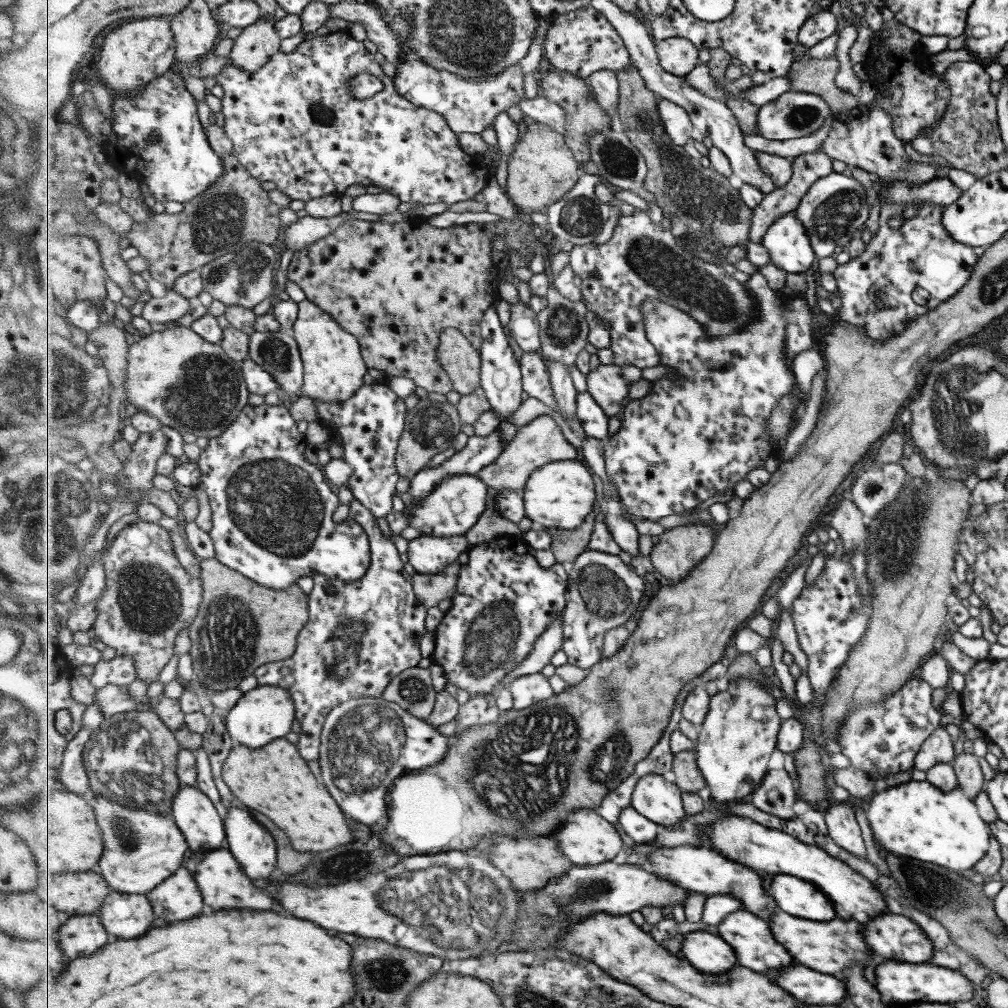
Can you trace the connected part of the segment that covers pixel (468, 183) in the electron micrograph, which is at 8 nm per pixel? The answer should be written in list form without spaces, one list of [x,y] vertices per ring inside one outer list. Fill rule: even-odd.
[[[346,32],[329,33],[325,36],[319,36],[311,40],[303,41],[294,51],[289,54],[285,52],[278,52],[273,56],[265,67],[261,68],[259,72],[245,72],[243,68],[229,63],[216,76],[216,83],[222,87],[224,95],[221,98],[222,113],[224,114],[225,126],[227,136],[234,144],[234,155],[245,165],[253,176],[259,180],[267,182],[271,180],[277,188],[289,195],[292,200],[305,200],[308,203],[310,200],[324,197],[327,195],[335,195],[341,197],[347,192],[349,186],[353,184],[360,184],[363,187],[377,185],[385,192],[398,196],[402,202],[417,202],[420,204],[437,204],[437,202],[444,202],[445,204],[455,204],[455,202],[465,202],[475,198],[477,192],[481,192],[483,188],[487,187],[491,178],[492,172],[489,165],[483,159],[481,153],[477,155],[467,154],[461,144],[459,138],[450,127],[448,120],[441,116],[441,113],[435,112],[433,109],[421,108],[408,97],[403,96],[397,89],[395,81],[392,77],[385,74],[381,64],[375,62],[375,56],[365,48],[363,42],[357,42],[355,38],[351,38]],[[357,74],[373,74],[383,81],[385,88],[377,95],[371,98],[361,100],[350,94],[350,80],[357,78]]]

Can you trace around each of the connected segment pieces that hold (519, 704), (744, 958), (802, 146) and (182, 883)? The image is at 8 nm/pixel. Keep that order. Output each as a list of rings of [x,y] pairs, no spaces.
[[[542,673],[520,676],[509,688],[514,696],[514,708],[524,709],[542,700],[553,698],[553,685]]]
[[[741,908],[726,916],[714,929],[719,936],[727,941],[737,953],[739,965],[751,968],[754,972],[763,973],[772,979],[795,964],[795,958],[787,949],[777,942],[772,925],[749,909]]]
[[[828,116],[823,122],[823,126],[809,136],[799,136],[790,140],[768,140],[761,135],[744,135],[745,144],[754,151],[763,151],[793,160],[803,154],[817,151],[819,145],[825,138],[827,132],[831,130],[836,116]]]
[[[184,866],[165,882],[146,894],[152,901],[158,920],[189,920],[203,912],[203,894],[195,882],[195,875]]]

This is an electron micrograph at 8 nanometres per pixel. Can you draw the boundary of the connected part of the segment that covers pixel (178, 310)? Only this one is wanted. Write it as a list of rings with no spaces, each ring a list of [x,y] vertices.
[[[173,289],[162,297],[151,297],[142,309],[141,316],[156,328],[171,324],[189,312],[189,300]]]

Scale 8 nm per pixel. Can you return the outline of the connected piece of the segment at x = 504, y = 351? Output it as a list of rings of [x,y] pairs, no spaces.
[[[490,308],[484,316],[482,323],[483,347],[480,348],[480,357],[482,360],[481,384],[483,390],[492,404],[492,410],[495,411],[503,420],[507,420],[511,414],[519,410],[523,404],[521,394],[524,393],[522,383],[522,364],[515,358],[515,352],[509,344],[509,336],[497,316],[494,308]]]

